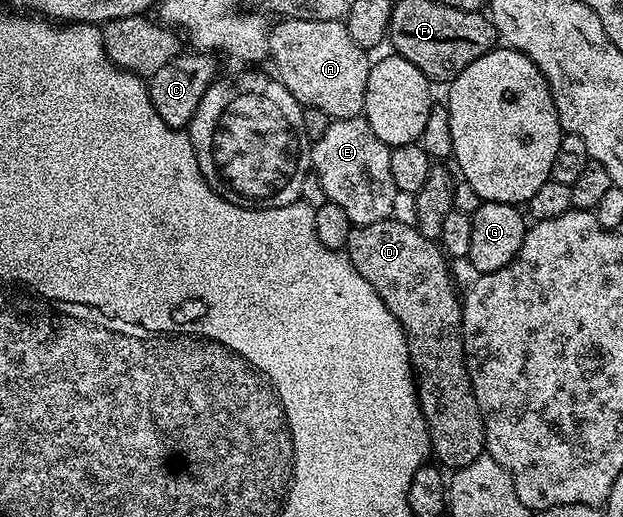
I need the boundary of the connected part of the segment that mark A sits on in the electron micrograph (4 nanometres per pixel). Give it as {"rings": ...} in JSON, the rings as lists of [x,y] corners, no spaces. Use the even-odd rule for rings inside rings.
{"rings":[[[286,17],[275,22],[270,28],[269,62],[274,62],[276,77],[296,97],[303,107],[324,109],[331,120],[356,119],[363,114],[368,89],[368,73],[372,66],[367,48],[356,45],[352,41],[352,33],[348,33],[345,22],[336,19],[299,19]]]}

